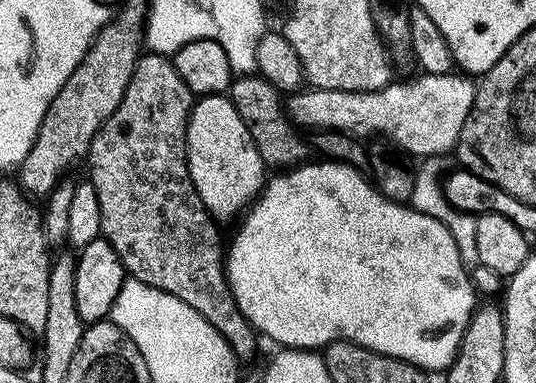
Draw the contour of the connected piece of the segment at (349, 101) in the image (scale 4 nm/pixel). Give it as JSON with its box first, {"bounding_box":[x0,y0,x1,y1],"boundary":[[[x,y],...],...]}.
{"bounding_box":[287,72,476,158],"boundary":[[[423,72],[419,76],[413,81],[392,81],[381,90],[301,90],[288,97],[287,114],[301,128],[339,130],[360,138],[384,136],[417,158],[448,155],[447,152],[456,147],[463,124],[474,106],[476,81],[457,72]]]}

